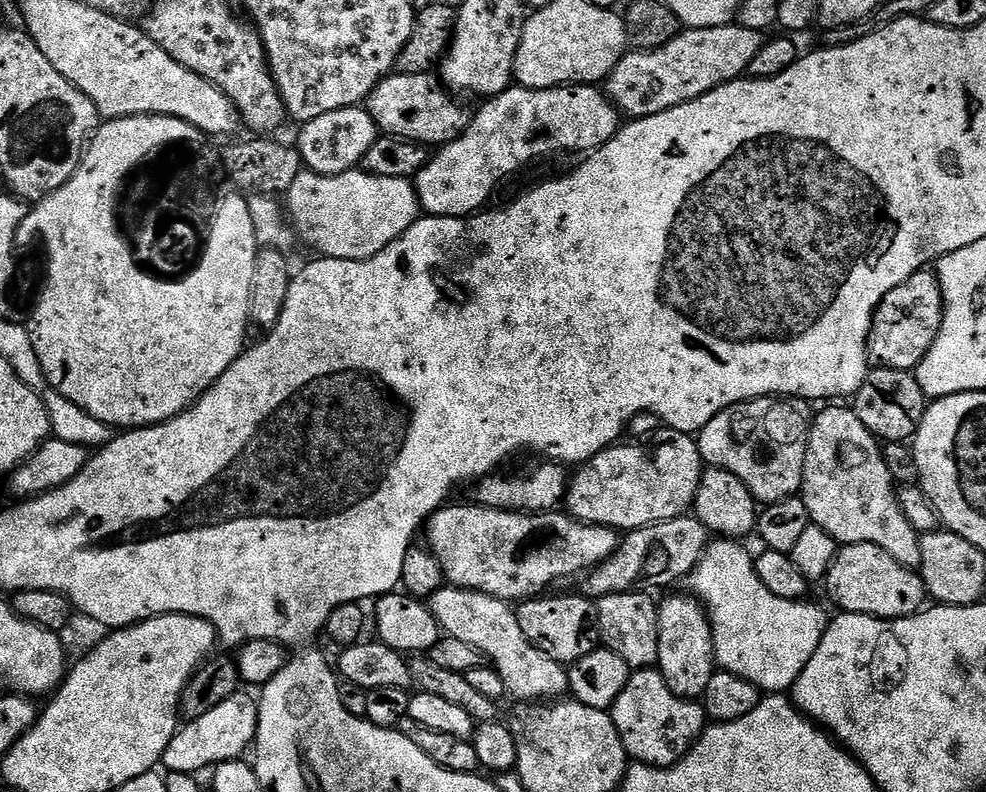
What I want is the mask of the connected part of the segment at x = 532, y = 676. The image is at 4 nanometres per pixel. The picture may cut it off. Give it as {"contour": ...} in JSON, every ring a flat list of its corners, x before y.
{"contour":[[445,586,432,595,430,607,440,623,441,633,474,646,486,657,487,663,502,678,509,697,517,696,515,699,520,702,552,702,569,695,568,668,550,658,550,654,542,654,542,650,522,634,511,603,474,590]]}

